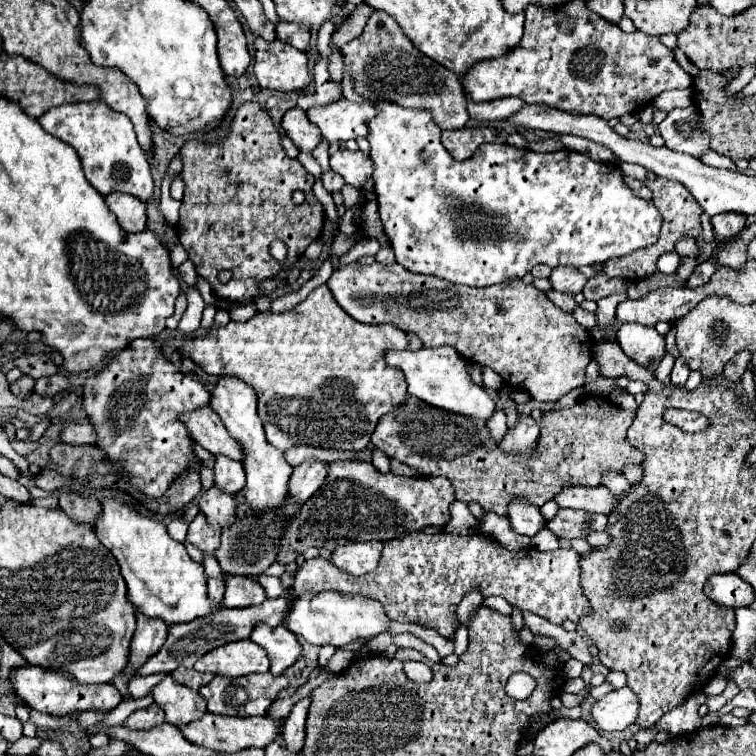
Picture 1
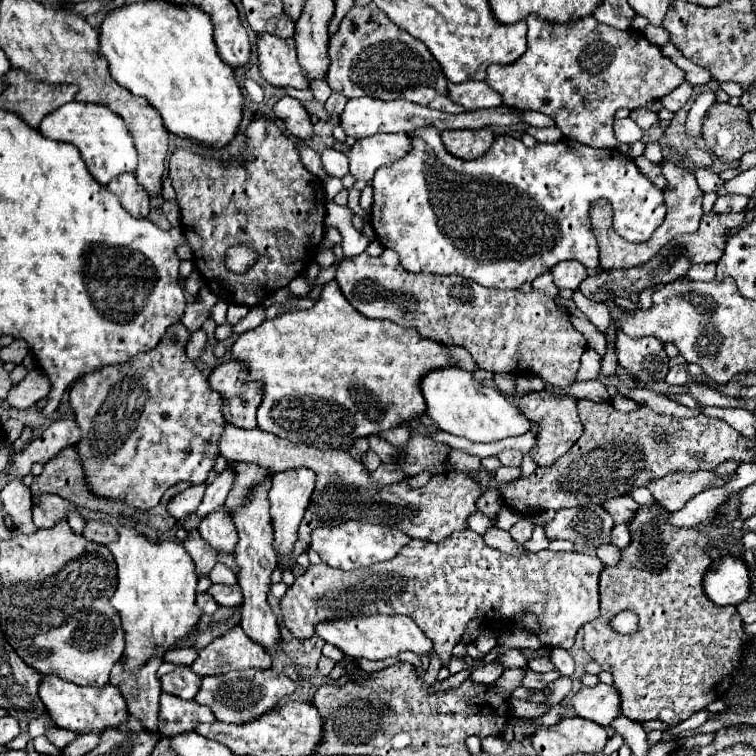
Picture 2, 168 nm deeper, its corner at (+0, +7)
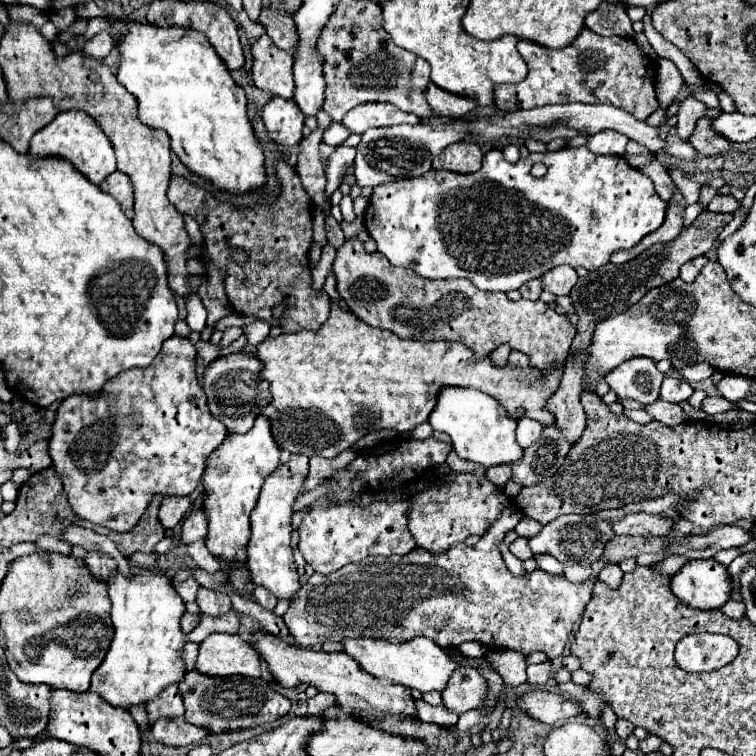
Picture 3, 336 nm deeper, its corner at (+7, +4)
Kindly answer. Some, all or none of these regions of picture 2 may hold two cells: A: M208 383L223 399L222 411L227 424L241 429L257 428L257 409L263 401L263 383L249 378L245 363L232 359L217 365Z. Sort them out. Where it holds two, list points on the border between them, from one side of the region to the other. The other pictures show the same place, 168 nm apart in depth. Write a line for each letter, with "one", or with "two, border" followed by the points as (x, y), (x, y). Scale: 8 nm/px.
A: one

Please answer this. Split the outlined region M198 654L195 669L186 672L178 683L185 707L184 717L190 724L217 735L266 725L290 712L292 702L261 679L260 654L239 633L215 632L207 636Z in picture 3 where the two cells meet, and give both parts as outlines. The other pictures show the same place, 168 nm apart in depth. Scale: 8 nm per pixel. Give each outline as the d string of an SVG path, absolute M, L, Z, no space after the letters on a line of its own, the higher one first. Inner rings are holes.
M215 632L199 646L195 670L207 676L241 675L260 678L260 654L253 644L246 642L239 633Z
M197 670L185 673L178 683L185 712L184 717L190 724L201 726L209 733L245 730L266 725L290 712L292 702L286 696L275 692L270 683L260 678L248 676L207 676Z

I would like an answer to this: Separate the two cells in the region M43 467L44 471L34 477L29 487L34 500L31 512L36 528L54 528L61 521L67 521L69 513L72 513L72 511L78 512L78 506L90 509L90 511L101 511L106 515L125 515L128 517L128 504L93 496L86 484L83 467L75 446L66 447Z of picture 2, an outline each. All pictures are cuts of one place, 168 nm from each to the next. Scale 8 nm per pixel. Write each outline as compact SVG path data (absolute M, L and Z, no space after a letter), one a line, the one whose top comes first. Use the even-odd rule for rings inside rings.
M75 446L66 447L66 449L60 451L56 457L48 461L43 467L44 471L42 471L37 477L34 477L34 480L29 487L34 500L33 506L39 504L41 495L52 494L70 501L74 506L90 509L90 511L101 511L102 513L106 513L106 515L125 515L128 517L128 504L93 496L86 484L83 467L80 463L80 457L76 452Z
M52 494L41 495L39 504L31 508L33 521L39 529L54 528L61 521L67 521L72 511L78 512L77 506Z

